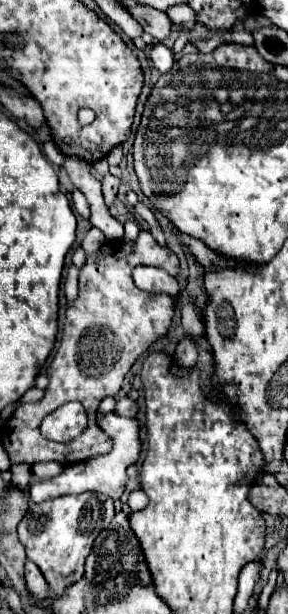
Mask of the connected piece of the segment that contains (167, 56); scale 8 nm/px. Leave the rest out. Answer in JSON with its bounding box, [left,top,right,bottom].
[151,43,173,73]

